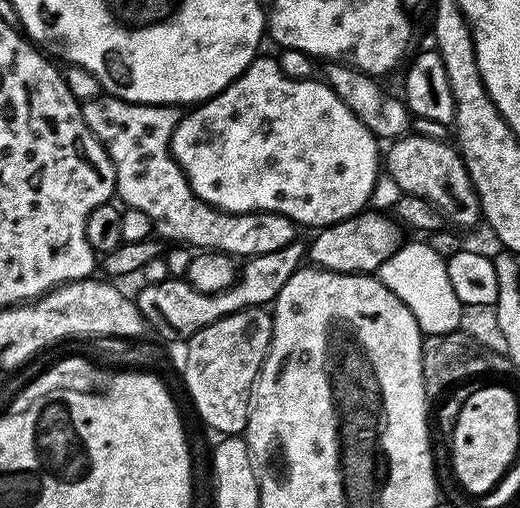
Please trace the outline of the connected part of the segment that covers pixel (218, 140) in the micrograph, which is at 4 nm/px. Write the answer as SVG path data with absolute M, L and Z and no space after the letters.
M257 55L252 65L238 79L230 82L230 86L226 86L217 96L211 96L203 104L195 105L189 111L192 112L189 116L188 113L181 115L178 126L172 135L172 153L178 166L186 174L194 194L205 200L207 204L212 204L215 208L221 208L227 212L277 212L286 214L296 221L297 225L313 224L313 229L316 230L330 224L337 224L365 211L372 199L374 182L382 172L382 148L376 135L366 126L362 126L362 122L358 122L358 118L354 118L354 114L350 114L346 102L342 102L342 98L338 98L338 94L334 94L334 90L329 88L327 83L316 78L310 80L286 78L280 69L279 59L272 57L271 60L270 57L264 55Z

